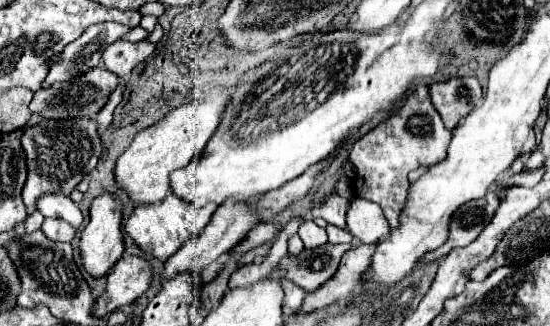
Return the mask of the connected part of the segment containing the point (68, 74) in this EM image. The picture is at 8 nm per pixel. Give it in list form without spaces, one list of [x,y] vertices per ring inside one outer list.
[[[101,22],[89,26],[81,38],[65,46],[61,58],[51,66],[41,88],[49,88],[55,82],[69,82],[71,78],[89,72],[99,64],[99,54],[103,54],[101,50],[119,40],[129,30],[131,30],[129,26],[117,22]]]

